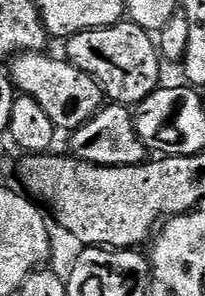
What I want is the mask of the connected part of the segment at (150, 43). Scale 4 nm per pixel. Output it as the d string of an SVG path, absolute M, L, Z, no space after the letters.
M124 20L115 26L80 30L66 39L66 61L81 72L93 76L112 103L128 108L138 107L150 94L160 89L159 73L165 69L156 39L136 22Z

